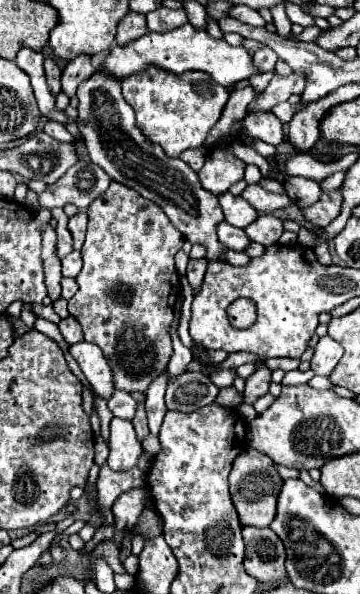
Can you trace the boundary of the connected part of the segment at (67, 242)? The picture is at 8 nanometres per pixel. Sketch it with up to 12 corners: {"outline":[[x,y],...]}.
{"outline":[[53,208],[57,220],[57,258],[73,250],[67,230],[69,216],[63,208]]}

